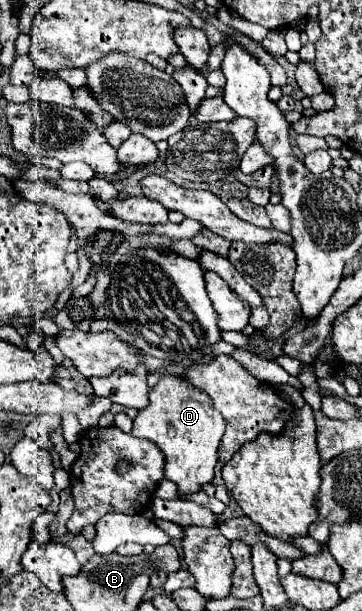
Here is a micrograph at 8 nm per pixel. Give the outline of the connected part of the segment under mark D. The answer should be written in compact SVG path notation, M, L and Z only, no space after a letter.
M166 374L150 390L150 404L134 418L130 434L150 440L162 450L166 458L164 478L178 486L180 496L188 496L200 492L214 478L214 466L218 464L216 448L224 436L224 420L208 394L194 390L192 384L182 380L182 374Z

